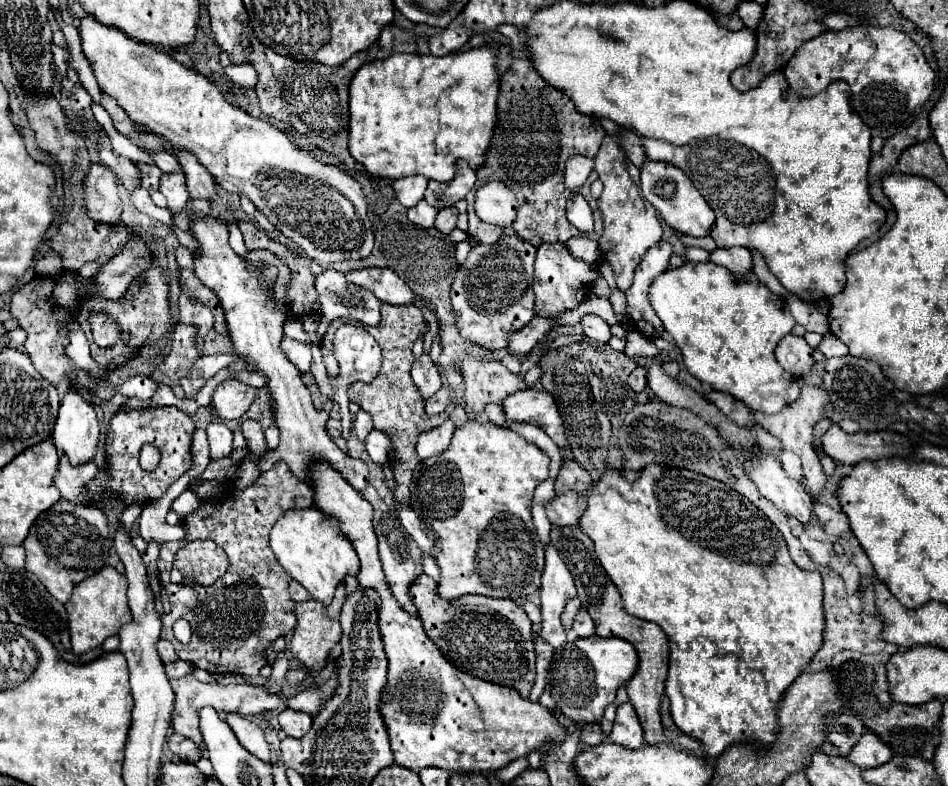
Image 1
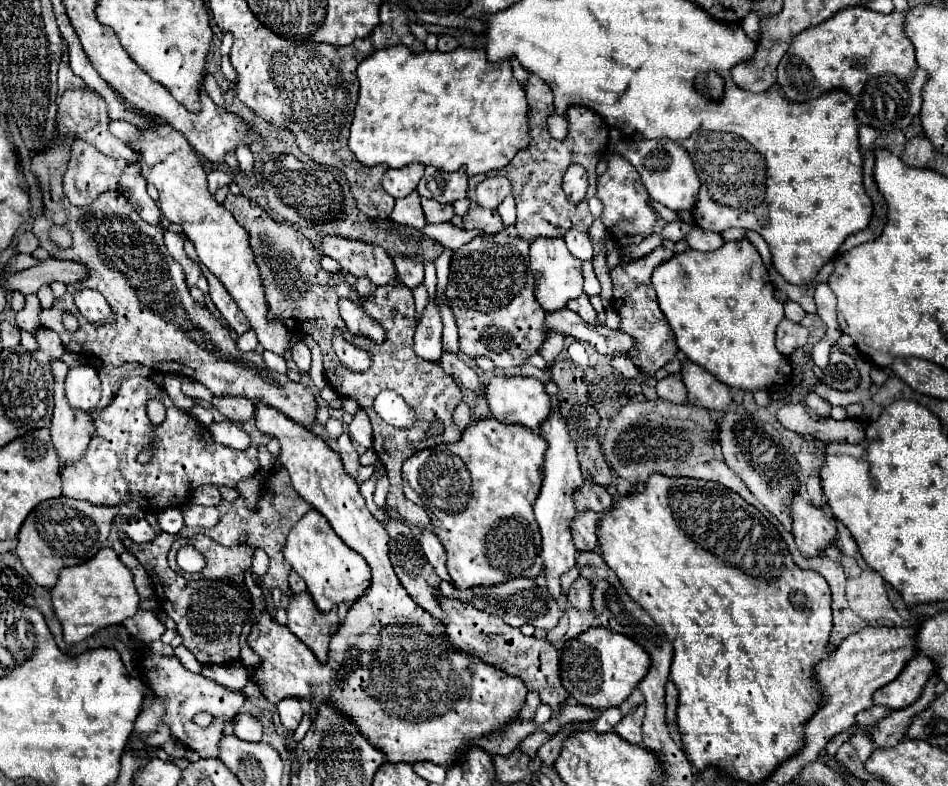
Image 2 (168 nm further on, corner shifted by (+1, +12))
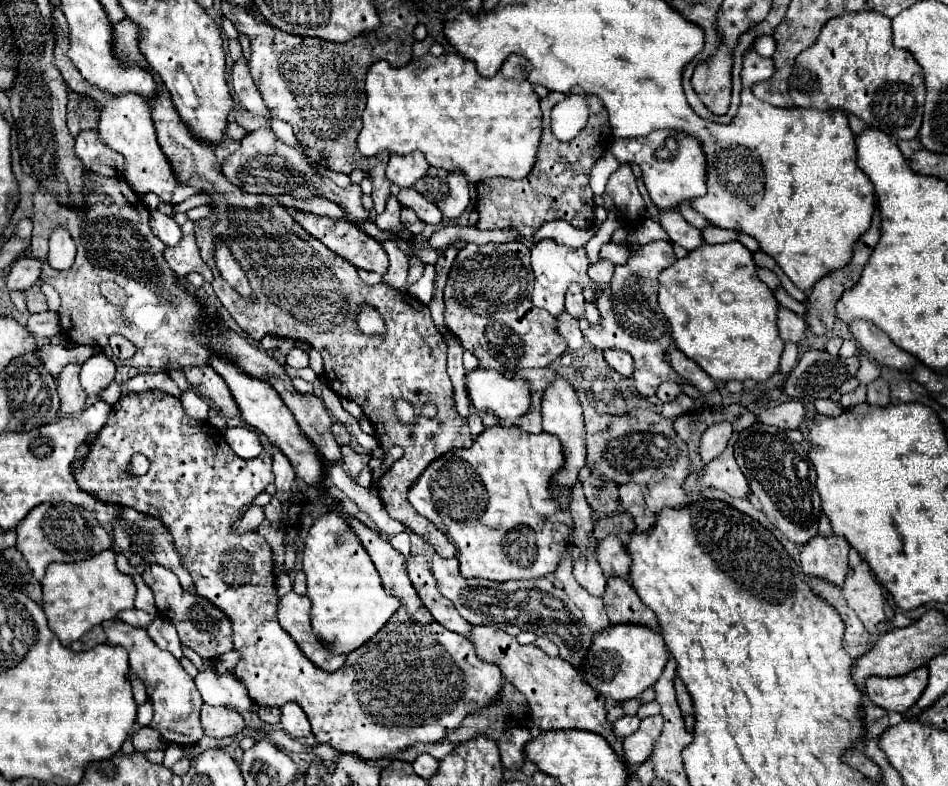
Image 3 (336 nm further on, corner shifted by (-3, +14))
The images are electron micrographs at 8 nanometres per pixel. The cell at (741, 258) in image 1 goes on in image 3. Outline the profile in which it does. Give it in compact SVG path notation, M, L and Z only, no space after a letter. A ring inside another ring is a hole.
M670 210L670 212L662 212L660 218L658 218L660 226L666 230L668 238L672 244L680 244L682 248L686 248L688 252L690 250L696 250L698 246L704 244L702 236L700 236L700 230L694 228L692 224L688 224L678 210Z

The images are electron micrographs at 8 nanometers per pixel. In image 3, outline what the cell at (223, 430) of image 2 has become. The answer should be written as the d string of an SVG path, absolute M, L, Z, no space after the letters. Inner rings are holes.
M246 426L226 428L224 438L226 438L228 446L230 446L240 458L246 458L246 460L258 456L258 454L264 450L258 434L256 434L252 428L246 428Z

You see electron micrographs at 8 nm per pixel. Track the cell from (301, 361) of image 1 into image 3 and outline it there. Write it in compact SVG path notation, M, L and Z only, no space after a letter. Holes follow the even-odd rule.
M292 348L290 354L286 356L286 364L292 368L306 368L308 366L308 354L302 352L300 348Z

